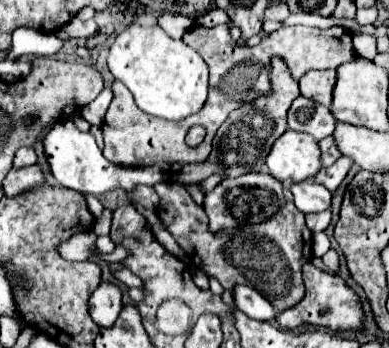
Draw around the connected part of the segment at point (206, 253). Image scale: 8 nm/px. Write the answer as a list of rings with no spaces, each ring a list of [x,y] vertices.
[[[161,181],[155,185],[155,191],[161,197],[157,207],[161,225],[175,237],[179,247],[191,255],[191,259],[195,251],[195,265],[201,271],[217,277],[223,289],[231,289],[233,285],[253,285],[263,297],[271,301],[277,313],[295,307],[305,297],[301,265],[313,257],[309,237],[311,231],[305,225],[305,215],[293,205],[291,197],[279,209],[279,213],[275,213],[273,219],[265,223],[211,233],[207,229],[207,215],[203,207],[195,205],[185,185],[177,181]]]

